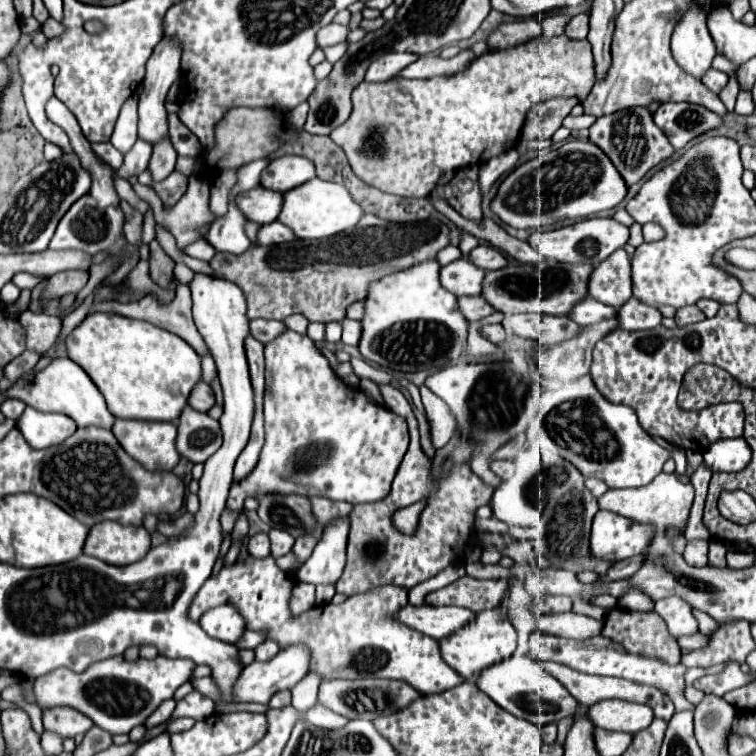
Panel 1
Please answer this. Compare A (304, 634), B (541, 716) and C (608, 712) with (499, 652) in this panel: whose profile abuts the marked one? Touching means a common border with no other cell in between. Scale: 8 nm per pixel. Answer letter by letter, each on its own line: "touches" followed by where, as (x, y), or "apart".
A: touches (449, 664)
B: touches (492, 665)
C: apart

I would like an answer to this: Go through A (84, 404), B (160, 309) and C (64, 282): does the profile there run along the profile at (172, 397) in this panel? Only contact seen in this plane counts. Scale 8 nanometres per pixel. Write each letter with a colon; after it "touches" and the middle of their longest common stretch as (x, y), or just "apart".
A: touches (94, 384)
B: touches (152, 324)
C: apart

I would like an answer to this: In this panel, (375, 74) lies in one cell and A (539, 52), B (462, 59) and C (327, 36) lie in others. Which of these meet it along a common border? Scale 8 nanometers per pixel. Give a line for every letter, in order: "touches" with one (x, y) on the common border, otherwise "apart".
A: touches (379, 81)
B: touches (407, 66)
C: apart

